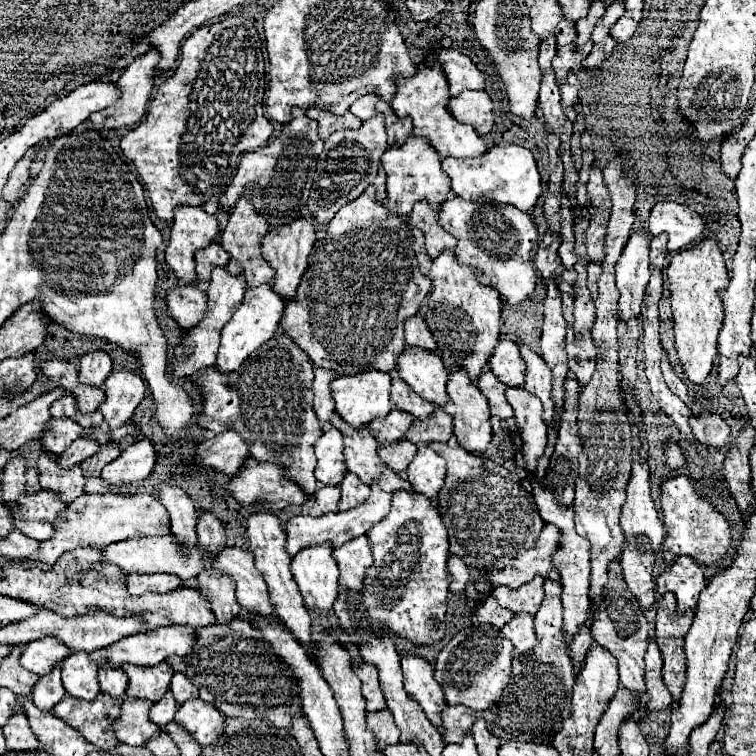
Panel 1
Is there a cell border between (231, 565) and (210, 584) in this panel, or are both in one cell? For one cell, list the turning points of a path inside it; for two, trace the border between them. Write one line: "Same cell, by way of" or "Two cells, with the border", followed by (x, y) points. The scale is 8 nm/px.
Two cells, with the border (211, 557), (212, 572), (214, 574), (226, 575), (232, 579), (232, 582), (235, 582), (236, 598), (245, 612)

